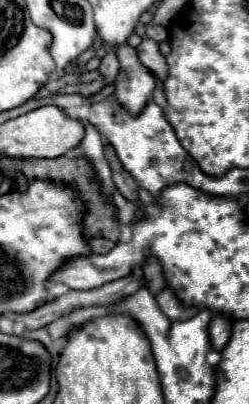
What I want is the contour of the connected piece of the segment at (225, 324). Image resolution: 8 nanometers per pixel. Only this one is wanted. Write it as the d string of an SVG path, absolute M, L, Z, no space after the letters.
M213 315L211 323L209 323L209 335L211 335L211 345L213 349L221 351L225 347L225 343L229 341L229 331L231 331L233 319L225 317L225 315Z

